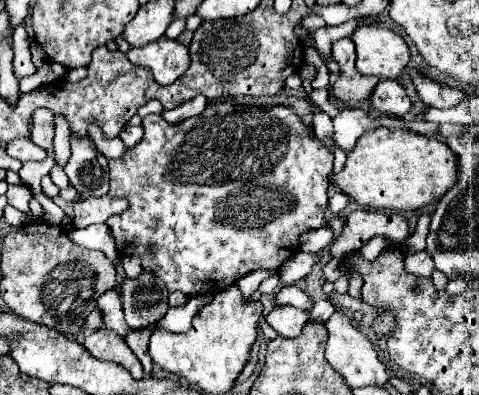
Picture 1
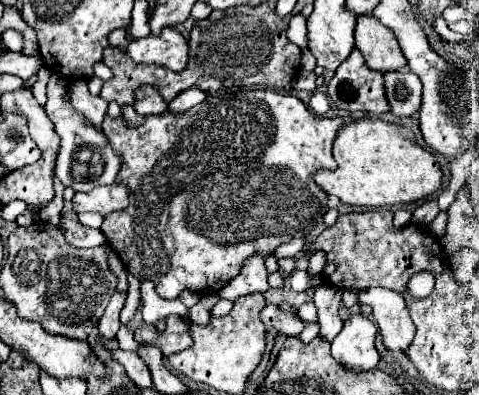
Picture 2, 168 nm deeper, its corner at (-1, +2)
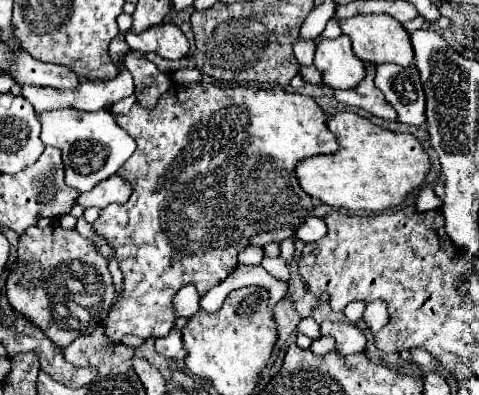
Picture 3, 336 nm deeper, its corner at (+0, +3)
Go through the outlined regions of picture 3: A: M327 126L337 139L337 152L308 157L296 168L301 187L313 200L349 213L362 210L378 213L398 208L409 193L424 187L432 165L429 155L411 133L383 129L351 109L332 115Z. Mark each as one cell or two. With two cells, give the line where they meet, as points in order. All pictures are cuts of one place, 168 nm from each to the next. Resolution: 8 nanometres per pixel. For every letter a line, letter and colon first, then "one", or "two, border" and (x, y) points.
A: one

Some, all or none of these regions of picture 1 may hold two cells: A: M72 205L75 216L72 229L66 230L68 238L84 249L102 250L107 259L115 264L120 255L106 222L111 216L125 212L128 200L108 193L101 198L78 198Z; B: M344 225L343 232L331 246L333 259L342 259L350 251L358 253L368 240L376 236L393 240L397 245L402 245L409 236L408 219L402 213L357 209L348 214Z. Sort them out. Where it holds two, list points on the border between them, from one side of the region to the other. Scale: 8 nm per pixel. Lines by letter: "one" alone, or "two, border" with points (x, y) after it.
A: two, border (105, 223), (92, 223), (81, 228), (72, 227)
B: one

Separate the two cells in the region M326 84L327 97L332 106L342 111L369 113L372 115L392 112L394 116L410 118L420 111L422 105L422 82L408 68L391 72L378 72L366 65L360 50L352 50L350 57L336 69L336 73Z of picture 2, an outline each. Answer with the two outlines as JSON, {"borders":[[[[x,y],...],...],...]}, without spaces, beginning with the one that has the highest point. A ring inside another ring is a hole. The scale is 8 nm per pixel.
{"borders":[[[[352,50],[350,57],[336,69],[336,73],[326,84],[327,97],[332,106],[342,111],[369,113],[372,115],[390,111],[390,106],[385,94],[383,73],[371,70],[366,65],[360,50]]],[[[408,68],[383,73],[386,98],[394,116],[410,118],[422,105],[422,82]]]]}

